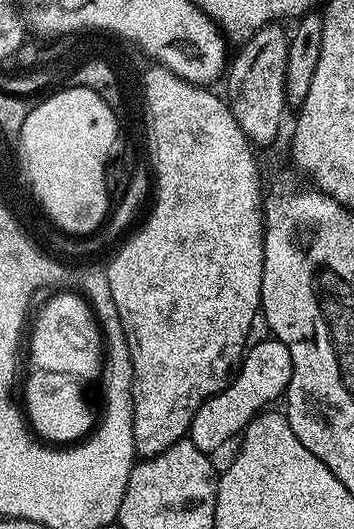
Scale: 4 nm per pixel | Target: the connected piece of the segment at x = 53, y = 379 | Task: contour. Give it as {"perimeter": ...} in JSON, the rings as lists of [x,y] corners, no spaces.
{"perimeter":[[[34,368],[25,383],[23,406],[34,434],[53,445],[71,445],[86,438],[95,425],[93,409],[77,376]]]}

